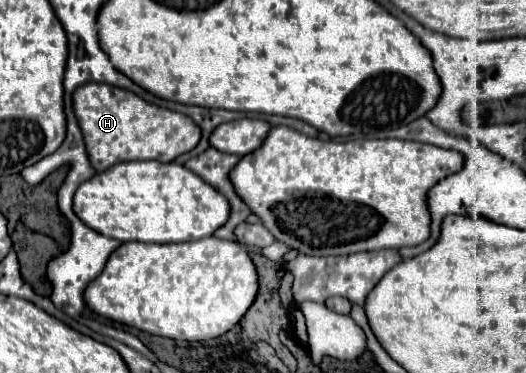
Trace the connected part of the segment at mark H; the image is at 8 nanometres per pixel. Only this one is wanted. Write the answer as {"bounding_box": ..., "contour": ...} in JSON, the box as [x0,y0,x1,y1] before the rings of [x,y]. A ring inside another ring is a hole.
{"bounding_box":[72,83,202,171],"contour":[[[88,83],[78,87],[72,99],[84,133],[84,143],[88,147],[88,157],[96,171],[106,171],[116,163],[136,159],[154,159],[164,163],[174,161],[178,155],[192,151],[202,139],[202,129],[188,115],[148,103],[132,91],[120,87]]]}

